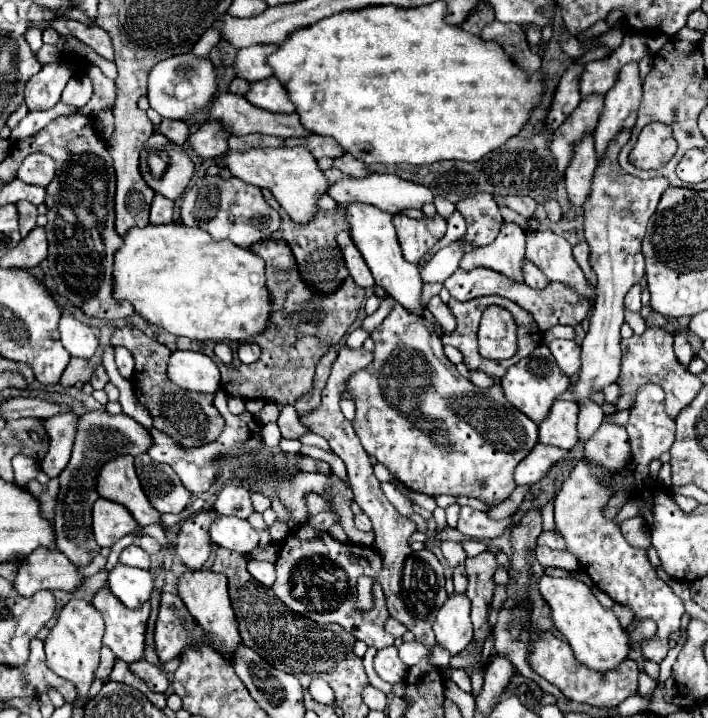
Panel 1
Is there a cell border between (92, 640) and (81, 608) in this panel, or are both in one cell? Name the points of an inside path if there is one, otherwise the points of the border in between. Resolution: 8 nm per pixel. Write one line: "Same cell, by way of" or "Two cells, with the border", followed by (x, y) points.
Same cell, by way of (88, 623)

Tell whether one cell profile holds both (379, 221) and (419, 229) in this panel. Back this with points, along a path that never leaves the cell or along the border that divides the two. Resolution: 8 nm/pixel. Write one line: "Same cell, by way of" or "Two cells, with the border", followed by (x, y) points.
Two cells, with the border (393, 215), (393, 223), (397, 230), (398, 240), (400, 246), (402, 247), (404, 258), (406, 258), (408, 262), (418, 265)

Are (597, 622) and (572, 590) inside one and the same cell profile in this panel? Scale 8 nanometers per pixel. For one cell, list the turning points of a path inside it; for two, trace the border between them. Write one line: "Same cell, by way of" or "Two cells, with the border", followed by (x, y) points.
Same cell, by way of (595, 622)

